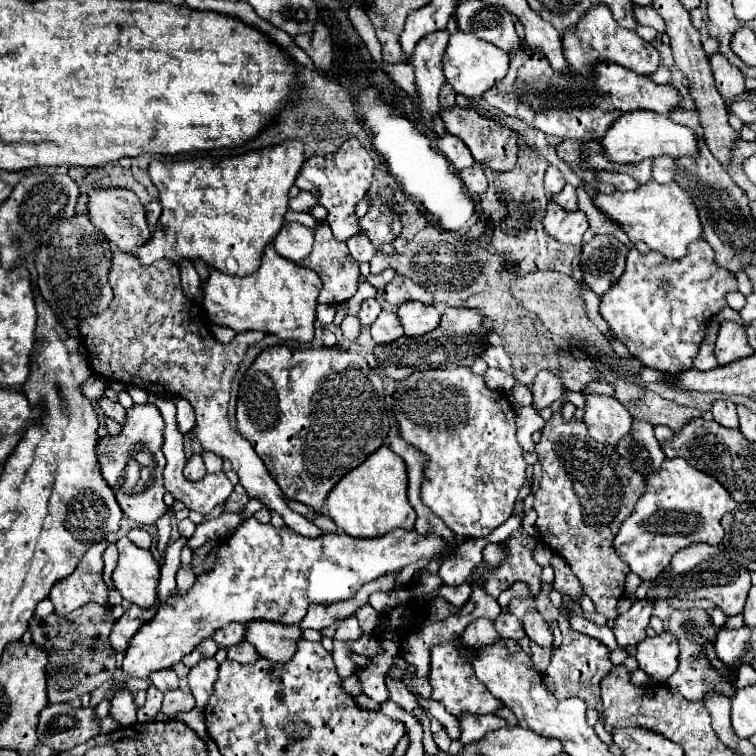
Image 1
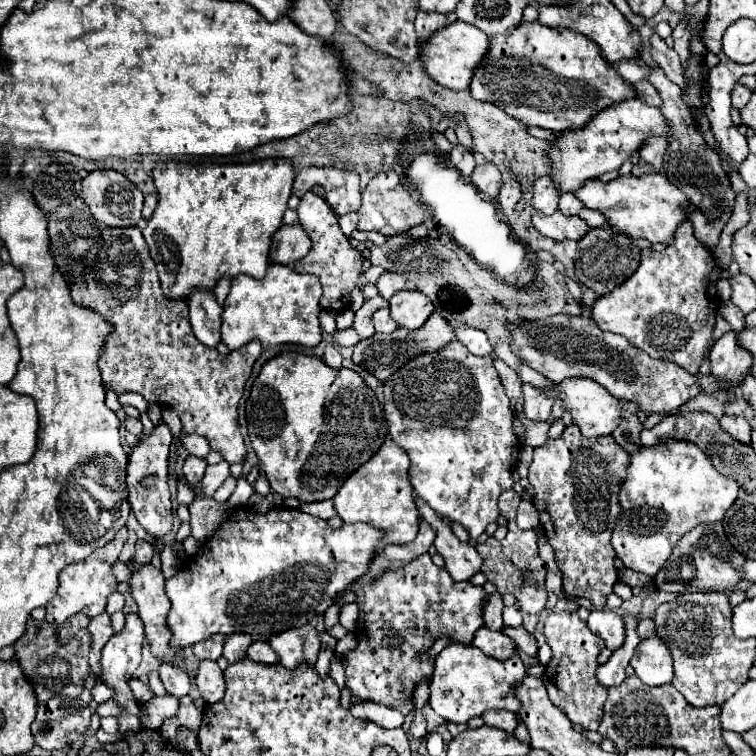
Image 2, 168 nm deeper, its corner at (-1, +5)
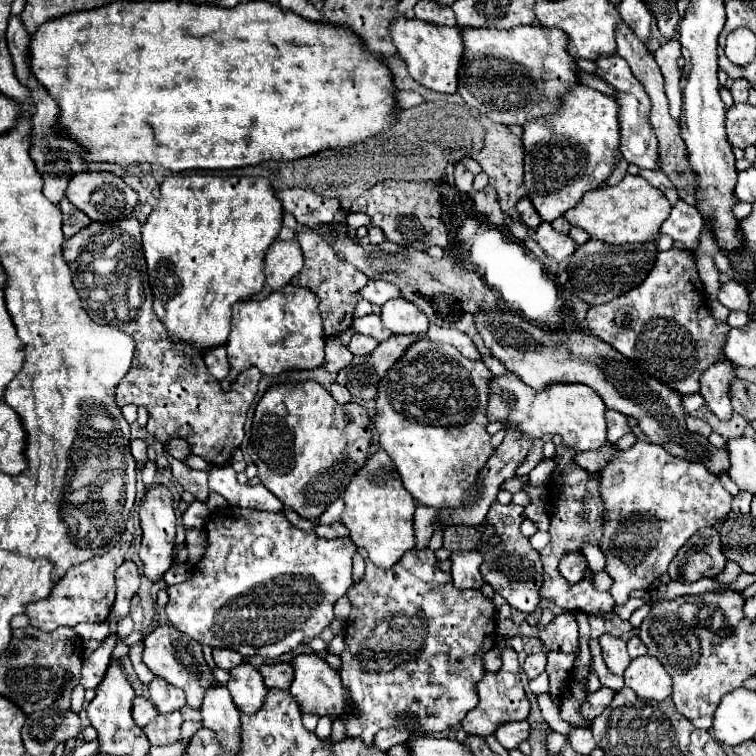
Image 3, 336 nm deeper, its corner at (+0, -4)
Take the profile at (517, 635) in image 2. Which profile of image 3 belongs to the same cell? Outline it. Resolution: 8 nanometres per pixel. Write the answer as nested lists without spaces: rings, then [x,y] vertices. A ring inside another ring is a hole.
[[[543,652],[527,656],[527,658],[525,658],[525,664],[523,664],[523,670],[525,670],[527,678],[533,680],[535,676],[539,676],[539,674],[541,674],[541,666],[545,666],[545,662],[547,662],[547,660],[545,660],[545,654],[543,654]]]

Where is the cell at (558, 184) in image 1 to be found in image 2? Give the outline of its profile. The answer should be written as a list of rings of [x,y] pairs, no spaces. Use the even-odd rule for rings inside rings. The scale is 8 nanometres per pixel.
[[[544,175],[540,179],[536,179],[534,183],[534,197],[532,197],[532,205],[536,211],[544,213],[544,215],[552,215],[558,209],[558,191],[554,191],[554,181],[550,179],[550,175]]]

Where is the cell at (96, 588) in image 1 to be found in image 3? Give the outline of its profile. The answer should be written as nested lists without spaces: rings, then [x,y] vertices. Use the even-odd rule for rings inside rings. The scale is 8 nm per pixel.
[[[121,542],[109,552],[71,568],[63,576],[63,580],[55,584],[49,598],[29,604],[29,608],[25,610],[29,624],[43,632],[53,632],[59,626],[75,626],[79,622],[105,622],[115,602],[115,570],[125,562],[125,552],[127,544]]]

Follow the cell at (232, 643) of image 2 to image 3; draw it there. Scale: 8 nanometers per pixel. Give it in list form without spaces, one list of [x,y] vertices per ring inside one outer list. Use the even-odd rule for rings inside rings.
[[[243,662],[241,666],[231,670],[231,680],[227,682],[227,688],[231,692],[235,706],[243,714],[259,712],[267,692],[259,670],[253,668],[249,662]]]

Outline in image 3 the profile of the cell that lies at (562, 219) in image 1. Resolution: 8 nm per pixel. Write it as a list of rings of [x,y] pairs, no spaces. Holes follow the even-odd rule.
[[[541,222],[539,228],[533,232],[533,240],[543,248],[543,252],[551,258],[555,258],[557,262],[565,260],[567,256],[571,256],[575,252],[575,242],[567,236],[567,234],[559,234],[551,228],[551,224]]]

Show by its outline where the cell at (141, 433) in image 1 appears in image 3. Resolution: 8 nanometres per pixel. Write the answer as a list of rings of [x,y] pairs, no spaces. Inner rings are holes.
[[[151,486],[145,492],[145,500],[139,508],[143,540],[139,546],[139,558],[143,562],[143,576],[149,582],[157,582],[173,564],[173,546],[175,546],[175,512],[173,512],[173,496],[165,486]]]

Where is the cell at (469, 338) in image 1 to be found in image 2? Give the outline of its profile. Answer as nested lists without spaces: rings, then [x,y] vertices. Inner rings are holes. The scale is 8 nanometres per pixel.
[[[434,311],[430,315],[430,319],[416,331],[406,331],[404,327],[396,329],[394,333],[390,335],[372,335],[370,339],[362,339],[356,347],[354,347],[354,353],[352,353],[352,359],[356,365],[360,365],[362,369],[368,369],[370,373],[374,373],[380,381],[386,381],[398,367],[406,365],[410,359],[418,357],[418,355],[424,355],[424,353],[430,353],[430,351],[440,351],[442,347],[450,345],[452,341],[456,341],[456,335],[454,335],[454,329],[450,327],[450,323],[438,315],[438,311]]]

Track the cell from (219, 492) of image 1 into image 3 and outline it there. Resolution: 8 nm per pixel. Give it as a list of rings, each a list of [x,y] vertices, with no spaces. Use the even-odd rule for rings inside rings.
[[[229,464],[213,466],[209,470],[209,490],[221,494],[233,506],[267,512],[279,512],[283,508],[279,498],[275,498],[263,484],[239,484],[235,470]]]

